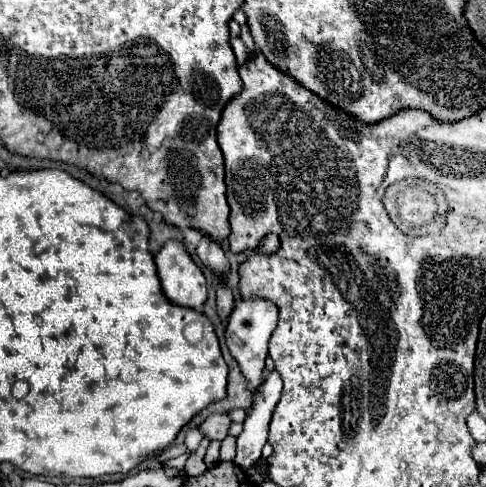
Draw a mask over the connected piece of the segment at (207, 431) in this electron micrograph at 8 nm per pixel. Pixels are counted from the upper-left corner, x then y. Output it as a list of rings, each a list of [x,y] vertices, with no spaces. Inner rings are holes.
[[[212,415],[200,425],[200,431],[202,431],[204,437],[210,437],[210,441],[214,441],[214,439],[222,441],[228,435],[230,423],[232,421],[230,421],[228,415]]]

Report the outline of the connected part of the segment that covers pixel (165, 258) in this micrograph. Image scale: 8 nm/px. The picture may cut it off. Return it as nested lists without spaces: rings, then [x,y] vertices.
[[[168,241],[154,257],[162,293],[174,305],[200,311],[206,301],[206,277],[180,241]]]

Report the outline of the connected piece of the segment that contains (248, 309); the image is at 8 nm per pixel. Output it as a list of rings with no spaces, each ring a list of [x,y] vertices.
[[[240,299],[228,319],[228,325],[226,325],[228,349],[230,349],[232,357],[238,361],[252,391],[256,391],[256,387],[262,383],[264,361],[268,357],[268,341],[276,327],[276,321],[278,321],[278,309],[264,299],[250,299],[250,301]]]

